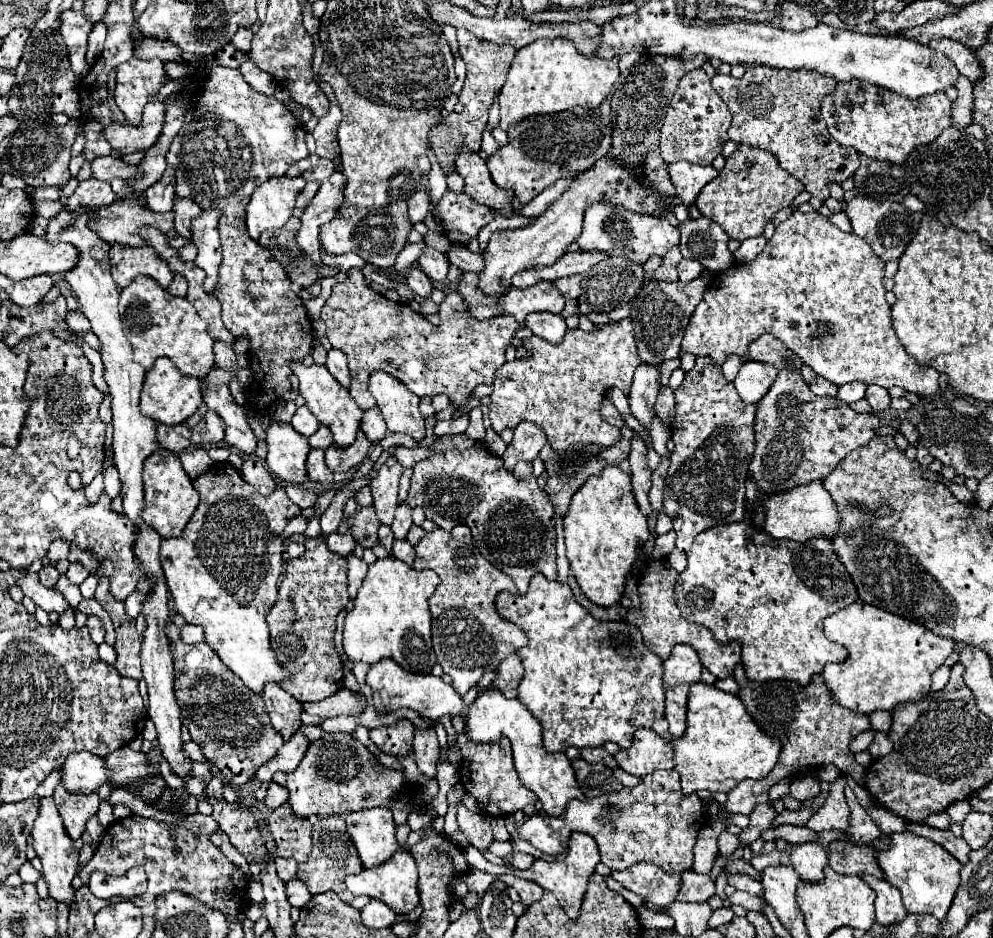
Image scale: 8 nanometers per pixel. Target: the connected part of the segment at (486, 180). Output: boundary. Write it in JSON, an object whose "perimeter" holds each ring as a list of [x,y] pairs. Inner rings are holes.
{"perimeter":[[[462,145],[460,151],[458,151],[458,157],[456,157],[456,169],[466,179],[464,191],[476,203],[488,205],[490,209],[496,209],[506,217],[510,215],[510,211],[512,211],[510,199],[514,197],[512,189],[496,187],[496,183],[492,181],[492,177],[488,173],[486,161],[476,151],[468,151]]]}

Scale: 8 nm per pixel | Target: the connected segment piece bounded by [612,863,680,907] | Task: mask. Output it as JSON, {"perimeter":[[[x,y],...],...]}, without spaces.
{"perimeter":[[[638,863],[626,871],[612,871],[612,877],[658,907],[668,907],[680,885],[680,875],[666,875],[650,863]]]}

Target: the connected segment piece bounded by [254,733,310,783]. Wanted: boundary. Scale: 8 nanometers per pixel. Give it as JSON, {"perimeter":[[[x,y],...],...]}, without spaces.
{"perimeter":[[[294,733],[294,737],[290,737],[290,741],[286,741],[286,743],[278,749],[278,753],[276,753],[268,763],[264,763],[264,765],[258,769],[258,773],[256,773],[254,777],[256,777],[258,781],[262,781],[262,783],[270,783],[270,781],[272,781],[272,775],[274,775],[276,771],[292,771],[292,769],[296,769],[298,763],[300,763],[300,759],[302,759],[302,755],[306,753],[308,743],[310,743],[310,741],[308,741],[304,735]]]}

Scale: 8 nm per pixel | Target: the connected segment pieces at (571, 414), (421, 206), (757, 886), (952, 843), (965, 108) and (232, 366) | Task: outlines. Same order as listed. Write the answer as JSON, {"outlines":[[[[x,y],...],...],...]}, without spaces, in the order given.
{"outlines":[[[[626,317],[622,321],[608,323],[600,331],[592,331],[592,333],[586,333],[582,329],[568,329],[560,345],[552,345],[536,335],[532,335],[530,339],[524,339],[522,345],[530,351],[530,357],[504,363],[496,371],[494,391],[490,395],[492,403],[490,403],[490,413],[488,413],[492,421],[492,429],[496,433],[502,433],[504,429],[514,429],[520,421],[532,421],[546,433],[548,443],[552,445],[554,451],[566,451],[574,445],[598,445],[598,447],[608,449],[614,443],[618,443],[620,429],[610,425],[602,417],[600,407],[606,401],[608,391],[614,387],[620,389],[624,395],[630,395],[632,375],[640,363],[632,319]]],[[[416,191],[410,199],[408,199],[408,219],[412,225],[416,225],[418,221],[424,221],[426,217],[426,207],[430,205],[428,197],[424,191]]],[[[730,875],[730,885],[734,885],[734,887],[740,889],[740,891],[746,891],[746,893],[750,893],[750,895],[762,897],[762,883],[756,881],[756,879],[750,877],[750,875]]],[[[908,823],[908,825],[906,825],[906,831],[910,831],[912,835],[918,835],[918,837],[926,837],[926,839],[930,839],[930,841],[936,841],[936,843],[938,843],[938,845],[942,845],[946,851],[950,851],[954,857],[958,857],[958,861],[960,861],[960,863],[966,863],[966,861],[968,861],[970,845],[968,845],[964,839],[954,837],[950,829],[940,831],[940,829],[928,827],[928,825]]],[[[960,77],[956,83],[958,89],[958,99],[952,103],[952,125],[958,129],[964,129],[972,123],[972,113],[974,113],[974,83],[966,77]]],[[[214,343],[214,355],[216,355],[216,365],[228,373],[236,373],[240,369],[236,361],[236,353],[232,347],[226,347],[224,343]]]]}

